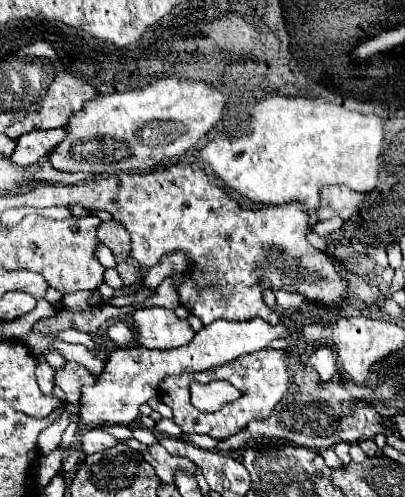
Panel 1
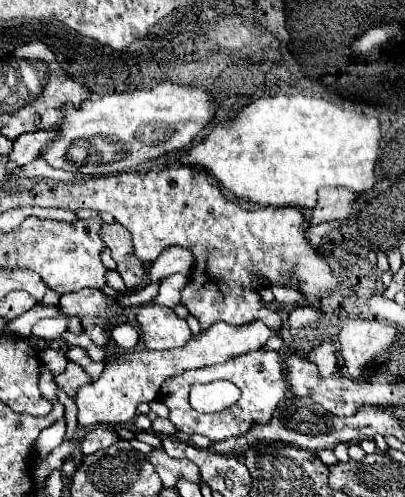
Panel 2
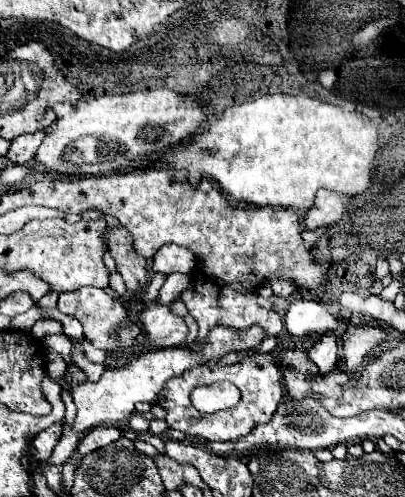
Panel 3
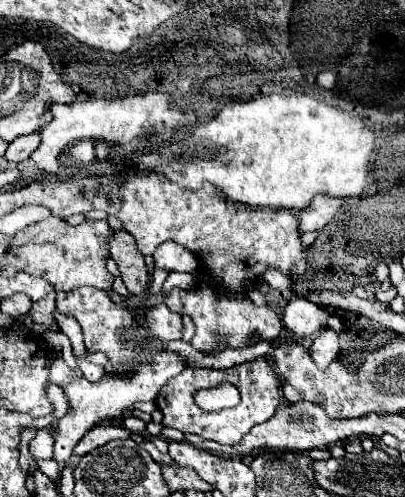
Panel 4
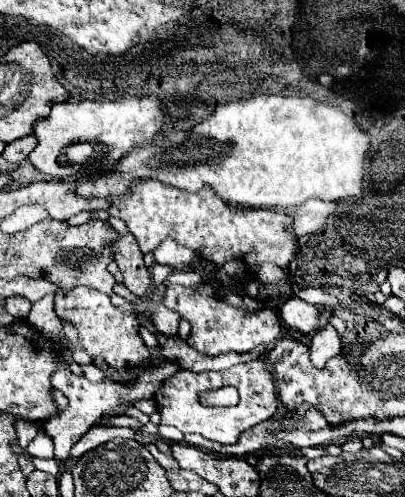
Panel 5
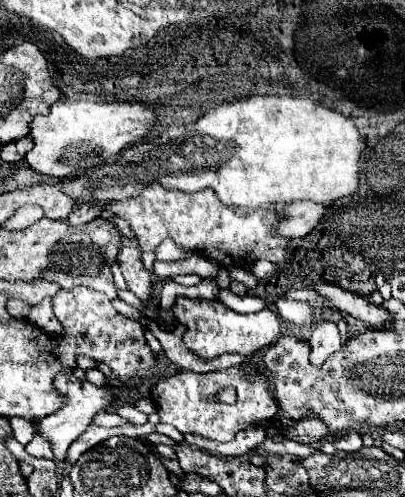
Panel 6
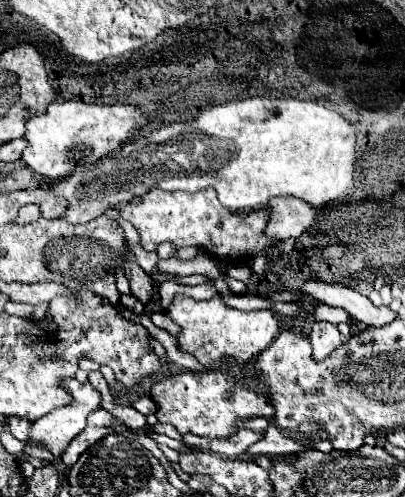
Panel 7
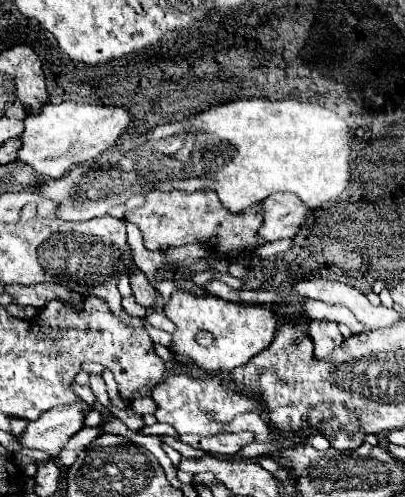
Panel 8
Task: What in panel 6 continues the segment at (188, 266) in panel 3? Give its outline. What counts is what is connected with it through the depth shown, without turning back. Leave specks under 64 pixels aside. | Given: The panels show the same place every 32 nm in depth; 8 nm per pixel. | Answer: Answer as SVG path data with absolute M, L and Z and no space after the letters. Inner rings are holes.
M164 240L156 248L156 260L162 260L162 262L178 262L178 260L186 260L186 258L190 258L188 250L176 246L172 240Z

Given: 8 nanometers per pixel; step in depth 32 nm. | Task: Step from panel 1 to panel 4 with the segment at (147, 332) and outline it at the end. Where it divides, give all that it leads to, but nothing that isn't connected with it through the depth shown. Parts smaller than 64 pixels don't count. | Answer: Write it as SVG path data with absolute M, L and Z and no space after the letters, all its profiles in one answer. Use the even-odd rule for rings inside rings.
M158 304L158 306L150 308L144 314L144 320L146 320L146 326L148 326L152 338L165 342L182 338L182 332L184 332L182 316L176 312L170 312L166 304Z

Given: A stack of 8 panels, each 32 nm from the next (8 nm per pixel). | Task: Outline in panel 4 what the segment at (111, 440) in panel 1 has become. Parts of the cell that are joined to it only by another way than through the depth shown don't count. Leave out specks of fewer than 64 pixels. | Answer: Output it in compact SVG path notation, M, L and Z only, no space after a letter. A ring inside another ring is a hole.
M96 426L96 428L86 432L86 436L80 440L80 444L76 444L74 454L84 456L84 454L92 452L94 448L100 448L100 446L108 444L110 440L128 438L128 436L130 436L130 432L126 428L120 428L120 426Z

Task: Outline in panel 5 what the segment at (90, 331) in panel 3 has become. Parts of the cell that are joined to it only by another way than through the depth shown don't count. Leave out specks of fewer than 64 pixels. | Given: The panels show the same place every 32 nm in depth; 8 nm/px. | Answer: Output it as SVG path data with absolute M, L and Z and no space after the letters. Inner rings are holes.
M78 286L72 290L58 290L54 308L62 320L70 320L76 324L78 334L82 338L82 346L84 350L90 352L90 356L100 354L106 358L110 366L118 370L126 370L126 366L146 366L148 364L150 352L144 346L142 338L138 336L140 324L136 316L112 306L106 294L94 288L88 288L88 286Z

